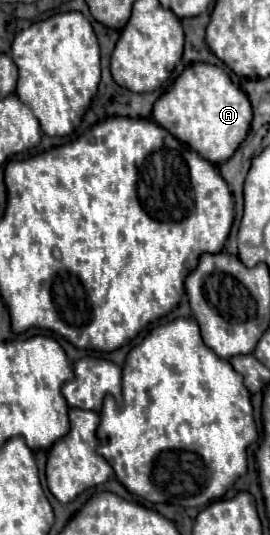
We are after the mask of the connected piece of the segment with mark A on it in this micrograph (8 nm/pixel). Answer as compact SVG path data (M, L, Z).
M194 62L176 78L172 88L156 100L152 120L190 144L202 158L208 158L212 164L222 164L246 138L252 122L252 106L248 96L222 68Z

